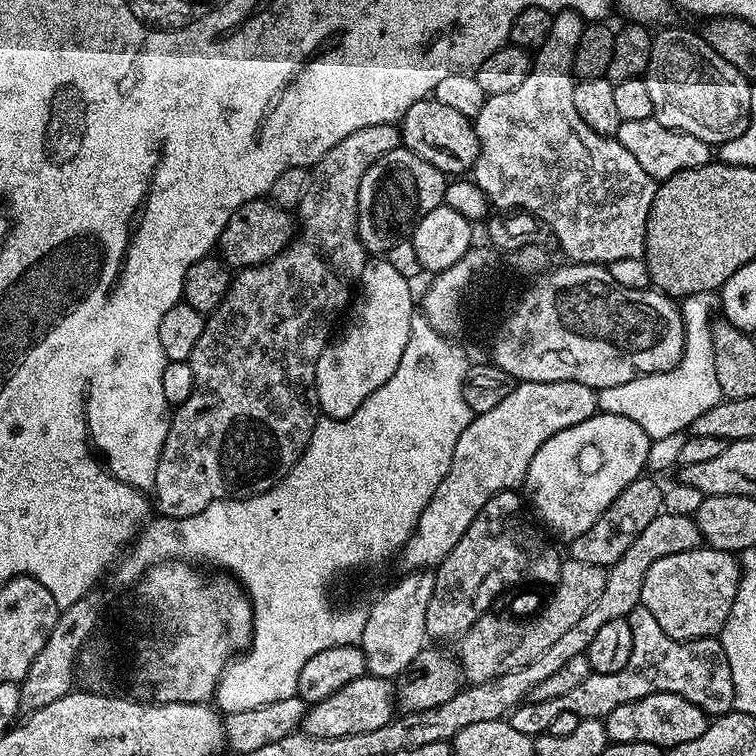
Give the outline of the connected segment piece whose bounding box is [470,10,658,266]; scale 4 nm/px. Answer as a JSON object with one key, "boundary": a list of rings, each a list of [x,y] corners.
{"boundary":[[[565,10],[555,13],[552,17],[550,34],[546,34],[546,42],[542,42],[542,46],[535,49],[532,69],[530,74],[526,74],[526,82],[522,82],[522,86],[518,86],[518,90],[510,90],[510,94],[494,94],[485,99],[482,110],[474,118],[478,142],[480,143],[480,156],[476,160],[470,176],[476,181],[476,185],[480,187],[482,194],[486,194],[489,205],[493,209],[530,212],[538,219],[545,220],[548,227],[552,229],[555,243],[560,243],[560,248],[568,255],[565,257],[569,261],[578,264],[610,266],[622,258],[643,257],[646,246],[646,222],[650,214],[650,206],[654,202],[658,181],[650,174],[646,174],[646,170],[642,170],[642,165],[634,159],[634,154],[630,154],[630,150],[626,150],[626,146],[622,146],[615,136],[603,136],[594,130],[590,130],[590,126],[586,126],[586,122],[582,122],[582,114],[578,114],[577,108],[574,107],[574,90],[577,81],[574,79],[572,67],[585,25],[584,17],[579,16],[577,12]]]}

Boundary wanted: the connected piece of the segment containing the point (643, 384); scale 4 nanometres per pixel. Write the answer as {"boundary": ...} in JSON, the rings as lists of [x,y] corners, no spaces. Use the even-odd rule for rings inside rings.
{"boundary":[[[703,292],[683,297],[678,304],[680,317],[684,323],[684,353],[669,372],[652,372],[649,376],[635,376],[630,382],[613,388],[602,388],[596,393],[596,407],[606,414],[618,414],[622,418],[630,418],[630,422],[638,422],[648,435],[649,441],[666,438],[670,434],[678,434],[691,429],[694,418],[706,414],[710,406],[719,404],[722,397],[718,386],[718,374],[714,374],[714,342],[712,341],[712,326],[714,315],[718,308],[716,292]]]}

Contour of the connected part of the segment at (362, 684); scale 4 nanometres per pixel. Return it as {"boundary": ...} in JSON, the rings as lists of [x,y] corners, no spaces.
{"boundary":[[[369,674],[359,676],[342,690],[330,694],[330,698],[322,698],[322,702],[311,705],[307,716],[304,718],[302,730],[314,738],[343,738],[346,734],[367,734],[370,730],[379,730],[386,726],[398,712],[398,692],[393,681],[386,677],[376,677]]]}

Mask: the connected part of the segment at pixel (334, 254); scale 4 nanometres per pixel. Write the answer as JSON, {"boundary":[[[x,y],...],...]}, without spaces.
{"boundary":[[[375,124],[366,126],[362,130],[354,130],[338,146],[334,146],[320,160],[316,161],[311,169],[312,181],[302,194],[302,202],[298,209],[298,235],[293,239],[288,247],[277,254],[272,260],[267,260],[265,264],[256,264],[252,268],[241,268],[232,277],[232,285],[228,288],[228,293],[222,298],[222,302],[213,312],[207,313],[202,330],[202,338],[198,338],[198,343],[194,345],[192,351],[191,365],[194,370],[194,390],[190,398],[186,398],[184,404],[179,405],[171,413],[166,442],[161,444],[162,454],[158,462],[158,470],[154,474],[156,486],[154,489],[154,508],[161,512],[161,517],[177,520],[187,516],[195,516],[206,506],[210,506],[219,500],[235,500],[245,496],[257,496],[260,492],[265,492],[273,488],[278,482],[284,480],[284,476],[298,462],[298,458],[306,450],[306,446],[312,437],[312,427],[316,425],[318,416],[316,403],[316,363],[322,354],[322,350],[330,343],[334,336],[334,329],[337,327],[336,319],[345,315],[350,301],[354,296],[354,289],[359,285],[360,275],[366,263],[366,249],[356,225],[356,215],[358,214],[358,188],[362,186],[362,174],[374,166],[382,154],[390,150],[401,147],[400,130],[396,124]]]}

